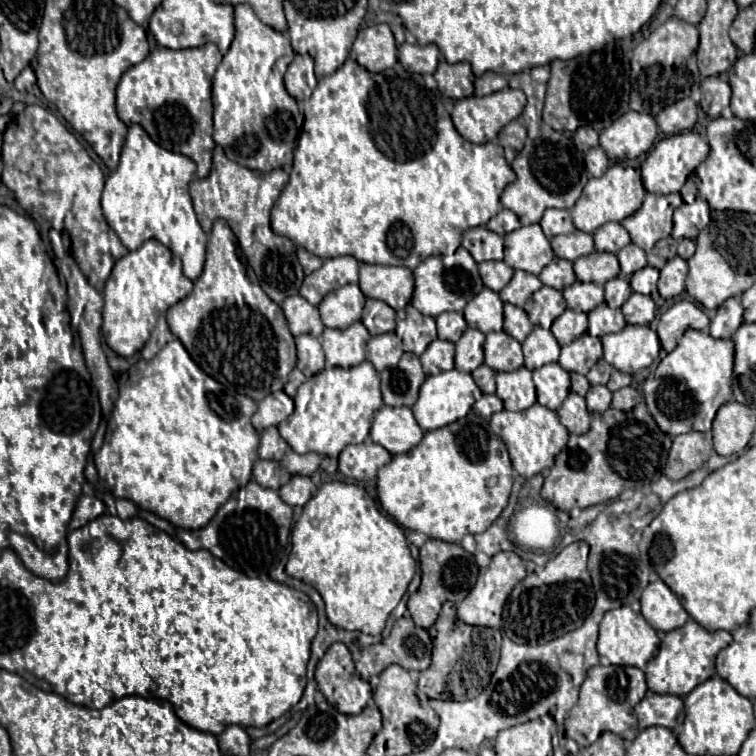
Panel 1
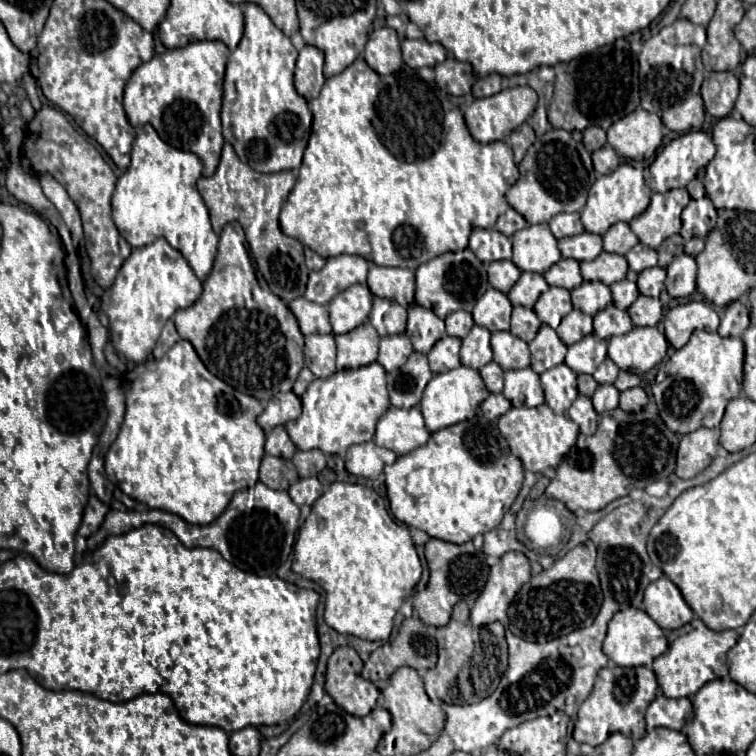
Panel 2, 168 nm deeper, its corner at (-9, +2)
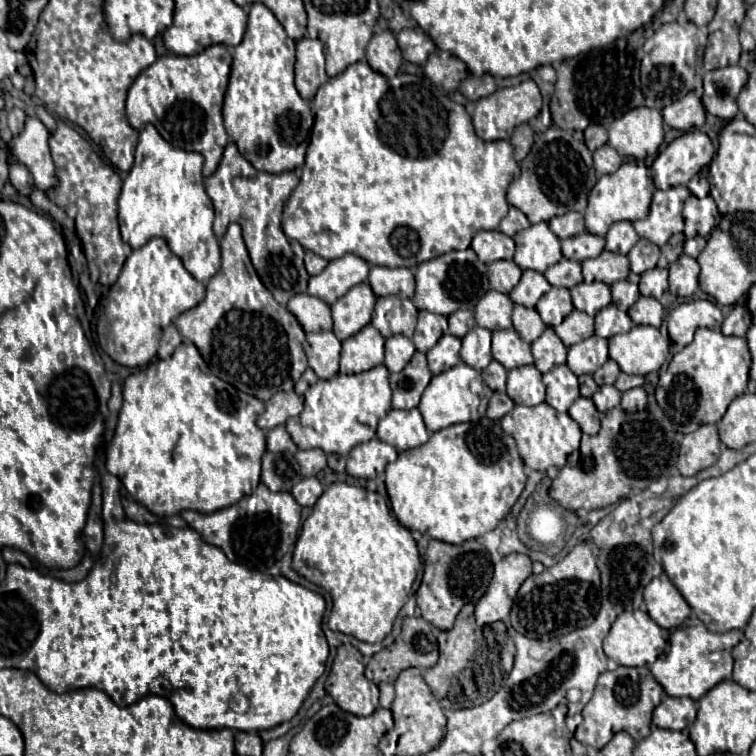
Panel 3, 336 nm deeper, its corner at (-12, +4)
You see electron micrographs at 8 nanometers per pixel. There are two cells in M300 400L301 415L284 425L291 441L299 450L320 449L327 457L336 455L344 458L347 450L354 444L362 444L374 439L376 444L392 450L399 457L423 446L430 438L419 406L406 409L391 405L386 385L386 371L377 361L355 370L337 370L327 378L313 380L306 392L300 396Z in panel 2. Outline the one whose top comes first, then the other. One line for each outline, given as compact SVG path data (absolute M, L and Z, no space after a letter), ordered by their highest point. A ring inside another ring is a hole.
M377 361L355 370L337 370L327 378L313 380L300 400L301 415L284 427L297 449L320 449L327 457L336 455L344 458L354 444L374 439L379 418L391 406L386 371Z
M391 405L376 424L374 441L399 457L423 446L429 438L419 406L406 409Z

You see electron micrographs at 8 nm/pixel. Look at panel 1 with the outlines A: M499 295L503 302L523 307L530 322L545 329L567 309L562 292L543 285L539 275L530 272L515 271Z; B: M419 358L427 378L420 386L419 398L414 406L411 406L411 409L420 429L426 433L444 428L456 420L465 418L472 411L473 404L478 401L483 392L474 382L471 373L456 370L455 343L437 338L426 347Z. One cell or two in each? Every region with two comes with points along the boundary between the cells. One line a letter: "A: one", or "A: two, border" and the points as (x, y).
A: two, border (543, 285), (524, 302), (523, 307)
B: two, border (454, 367), (440, 371), (427, 376)

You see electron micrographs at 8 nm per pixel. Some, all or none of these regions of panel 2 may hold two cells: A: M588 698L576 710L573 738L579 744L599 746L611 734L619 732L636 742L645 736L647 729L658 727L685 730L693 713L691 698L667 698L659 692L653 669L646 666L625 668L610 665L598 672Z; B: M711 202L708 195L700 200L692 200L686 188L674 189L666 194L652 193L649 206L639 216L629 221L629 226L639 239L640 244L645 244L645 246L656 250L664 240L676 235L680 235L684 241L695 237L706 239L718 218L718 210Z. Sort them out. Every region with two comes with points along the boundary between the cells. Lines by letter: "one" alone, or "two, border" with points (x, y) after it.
A: two, border (659, 692), (646, 707), (644, 719), (647, 728)
B: two, border (691, 200), (682, 208), (680, 213), (680, 234)

